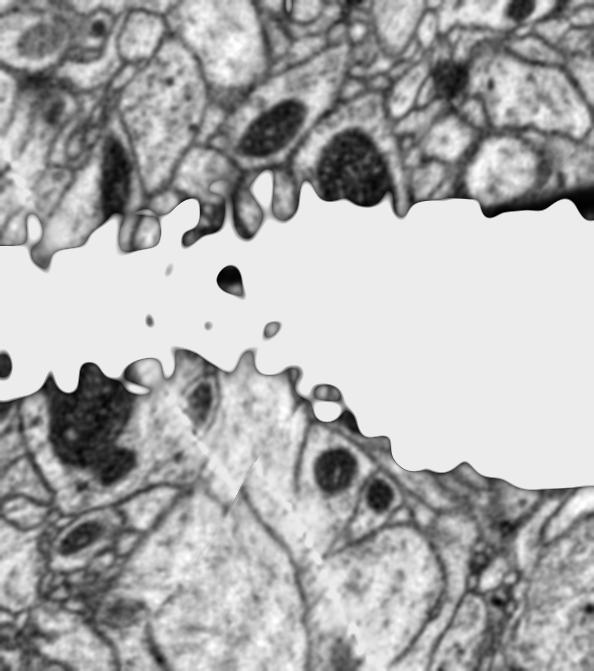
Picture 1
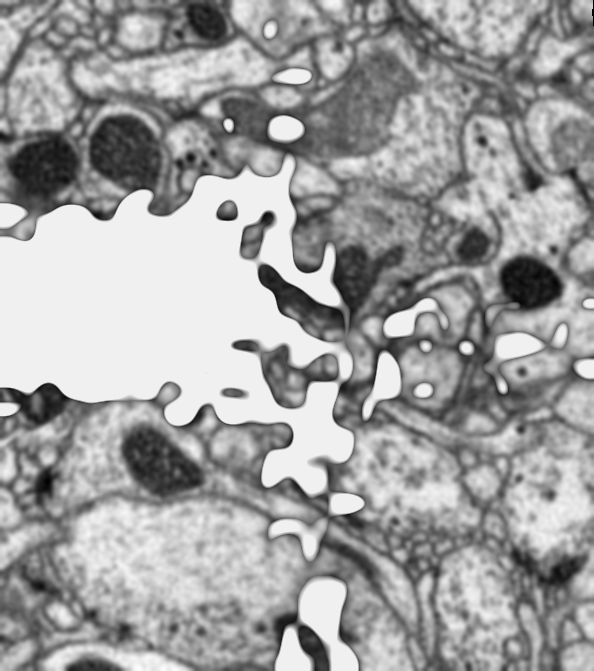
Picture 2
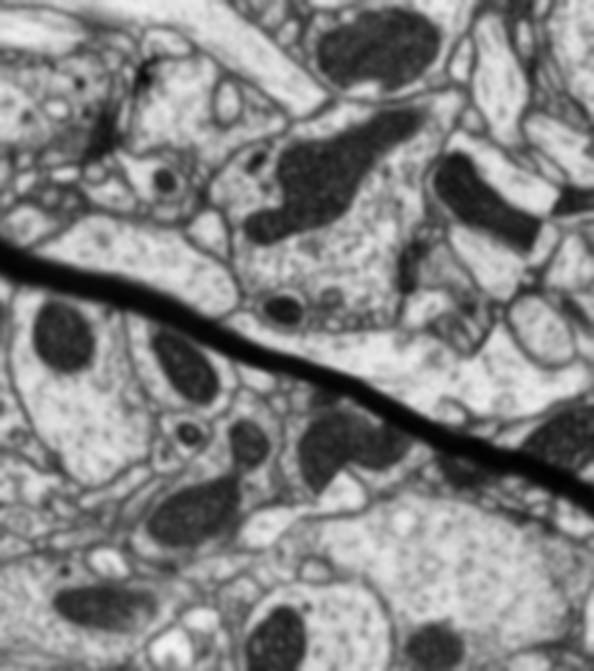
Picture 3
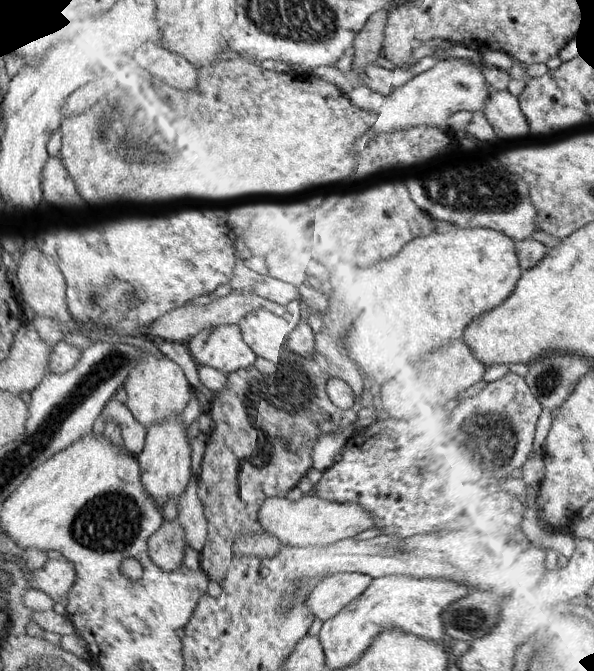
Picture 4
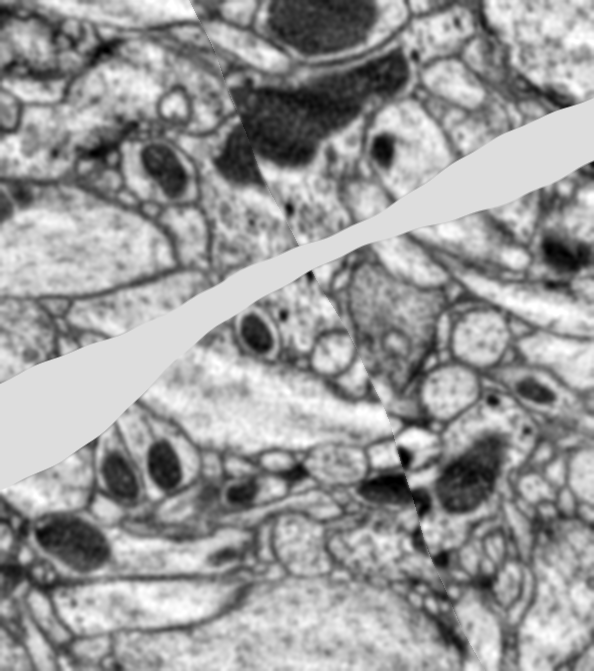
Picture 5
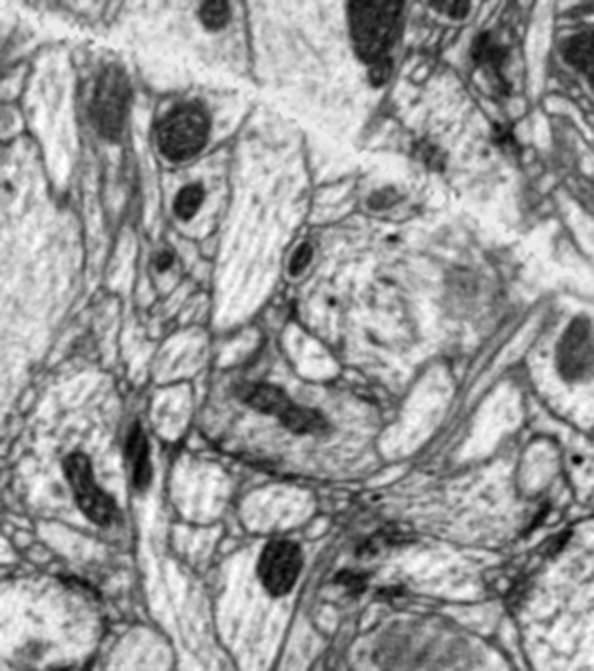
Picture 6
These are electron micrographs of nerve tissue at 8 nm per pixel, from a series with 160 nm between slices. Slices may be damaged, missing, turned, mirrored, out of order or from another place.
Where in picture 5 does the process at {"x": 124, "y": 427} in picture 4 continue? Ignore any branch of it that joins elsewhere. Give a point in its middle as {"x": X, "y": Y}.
{"x": 426, "y": 512}

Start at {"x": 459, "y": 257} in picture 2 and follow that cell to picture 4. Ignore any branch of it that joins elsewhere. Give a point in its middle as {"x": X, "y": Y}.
{"x": 166, "y": 548}

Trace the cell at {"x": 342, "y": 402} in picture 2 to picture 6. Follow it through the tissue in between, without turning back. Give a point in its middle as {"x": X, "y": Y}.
{"x": 156, "y": 325}

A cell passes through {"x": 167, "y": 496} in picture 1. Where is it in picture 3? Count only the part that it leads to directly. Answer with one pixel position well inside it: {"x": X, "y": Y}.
{"x": 207, "y": 228}

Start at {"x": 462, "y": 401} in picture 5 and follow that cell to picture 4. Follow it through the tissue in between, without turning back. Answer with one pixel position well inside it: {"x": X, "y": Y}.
{"x": 155, "y": 389}

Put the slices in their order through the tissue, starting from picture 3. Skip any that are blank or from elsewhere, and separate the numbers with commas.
3, 1, 5, 6, 4, 2

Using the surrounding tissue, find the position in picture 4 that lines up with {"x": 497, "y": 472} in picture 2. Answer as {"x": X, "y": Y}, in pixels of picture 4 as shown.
{"x": 34, "y": 296}

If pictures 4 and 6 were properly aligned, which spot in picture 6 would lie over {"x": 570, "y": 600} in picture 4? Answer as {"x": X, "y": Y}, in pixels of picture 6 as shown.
{"x": 567, "y": 166}

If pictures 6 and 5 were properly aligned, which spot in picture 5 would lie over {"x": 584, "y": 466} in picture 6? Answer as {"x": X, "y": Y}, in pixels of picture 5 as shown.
{"x": 431, "y": 24}

